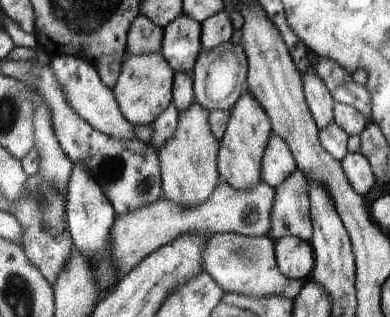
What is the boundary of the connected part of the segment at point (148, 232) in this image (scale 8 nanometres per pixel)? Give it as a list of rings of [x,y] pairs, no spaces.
[[[220,180],[212,198],[198,208],[180,207],[161,198],[140,210],[118,216],[113,230],[113,251],[119,268],[118,277],[131,273],[148,254],[155,253],[184,234],[212,236],[217,233],[233,233],[248,237],[270,237],[277,198],[278,192],[267,183],[260,182],[251,190],[236,190],[231,183]]]

